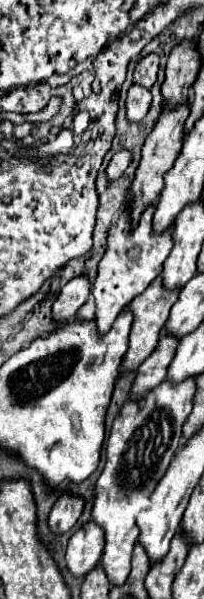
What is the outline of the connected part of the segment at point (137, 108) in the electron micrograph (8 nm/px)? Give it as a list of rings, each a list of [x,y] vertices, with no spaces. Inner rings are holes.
[[[131,85],[129,93],[127,93],[127,119],[131,123],[139,123],[147,111],[149,111],[149,105],[151,105],[151,91],[145,89],[145,87],[139,87],[139,85]]]

